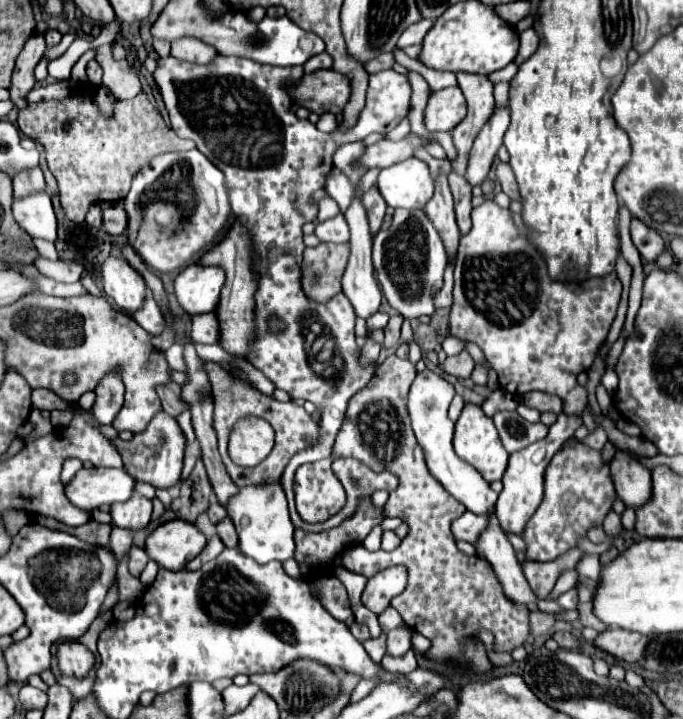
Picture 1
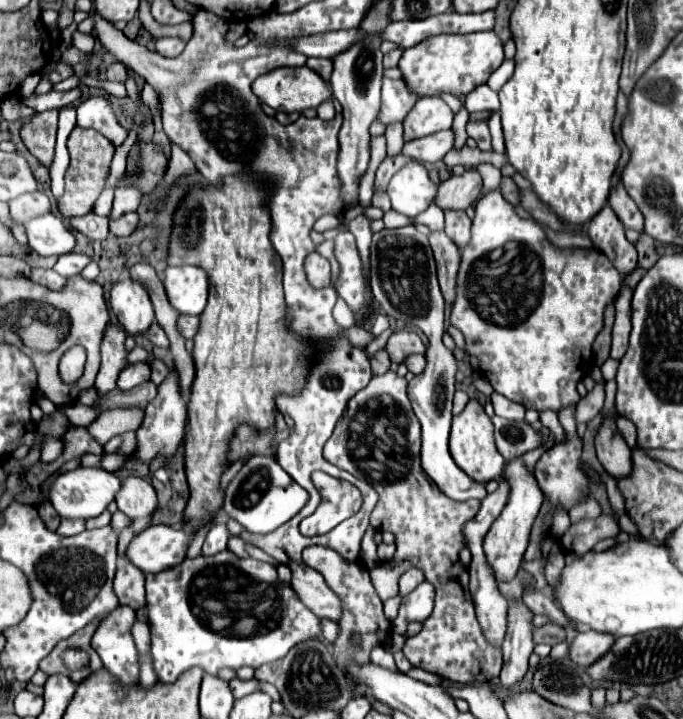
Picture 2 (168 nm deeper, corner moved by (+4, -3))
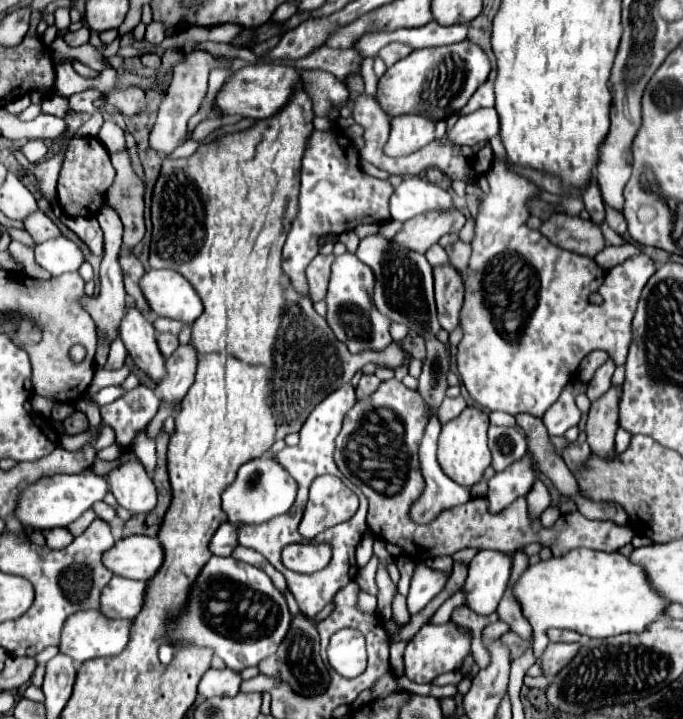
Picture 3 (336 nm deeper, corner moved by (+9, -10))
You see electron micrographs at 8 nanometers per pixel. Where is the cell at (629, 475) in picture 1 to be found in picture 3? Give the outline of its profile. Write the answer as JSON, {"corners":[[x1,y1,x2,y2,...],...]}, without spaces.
{"corners":[[612,386,596,402,592,402,588,412,588,444,596,454,602,454,604,458,614,456,614,434,618,430,618,402,620,386]]}

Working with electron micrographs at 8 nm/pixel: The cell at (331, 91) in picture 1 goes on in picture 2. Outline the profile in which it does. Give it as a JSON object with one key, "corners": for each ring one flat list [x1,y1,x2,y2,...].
{"corners":[[279,67,277,71,269,71,255,79,253,93,275,111,285,111,285,113,293,111,303,113,305,109,317,109,321,103,331,99,329,85,321,79,319,73,311,71,309,67]]}

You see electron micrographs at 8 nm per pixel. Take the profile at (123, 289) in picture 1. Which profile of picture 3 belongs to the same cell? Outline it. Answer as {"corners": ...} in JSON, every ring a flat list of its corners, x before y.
{"corners":[[128,308,120,322,120,336,136,366,154,382,160,384,166,378,166,360,156,344,154,326,142,316,140,310]]}

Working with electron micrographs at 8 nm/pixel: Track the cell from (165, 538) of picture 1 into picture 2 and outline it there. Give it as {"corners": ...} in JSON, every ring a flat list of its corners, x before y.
{"corners":[[151,525,137,533,127,547,127,557,145,573,159,573,177,567,191,545,191,535,169,525]]}

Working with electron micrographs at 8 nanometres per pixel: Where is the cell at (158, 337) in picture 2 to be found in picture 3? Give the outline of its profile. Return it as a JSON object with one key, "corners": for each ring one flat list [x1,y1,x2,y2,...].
{"corners":[[158,334,158,346,160,346,162,354,168,358,178,348,178,336,174,336,174,334]]}

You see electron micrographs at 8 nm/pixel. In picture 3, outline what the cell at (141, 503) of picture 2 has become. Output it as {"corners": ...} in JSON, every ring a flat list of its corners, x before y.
{"corners":[[140,460,122,462,106,476,116,502,132,514,148,514,156,506,156,488]]}

